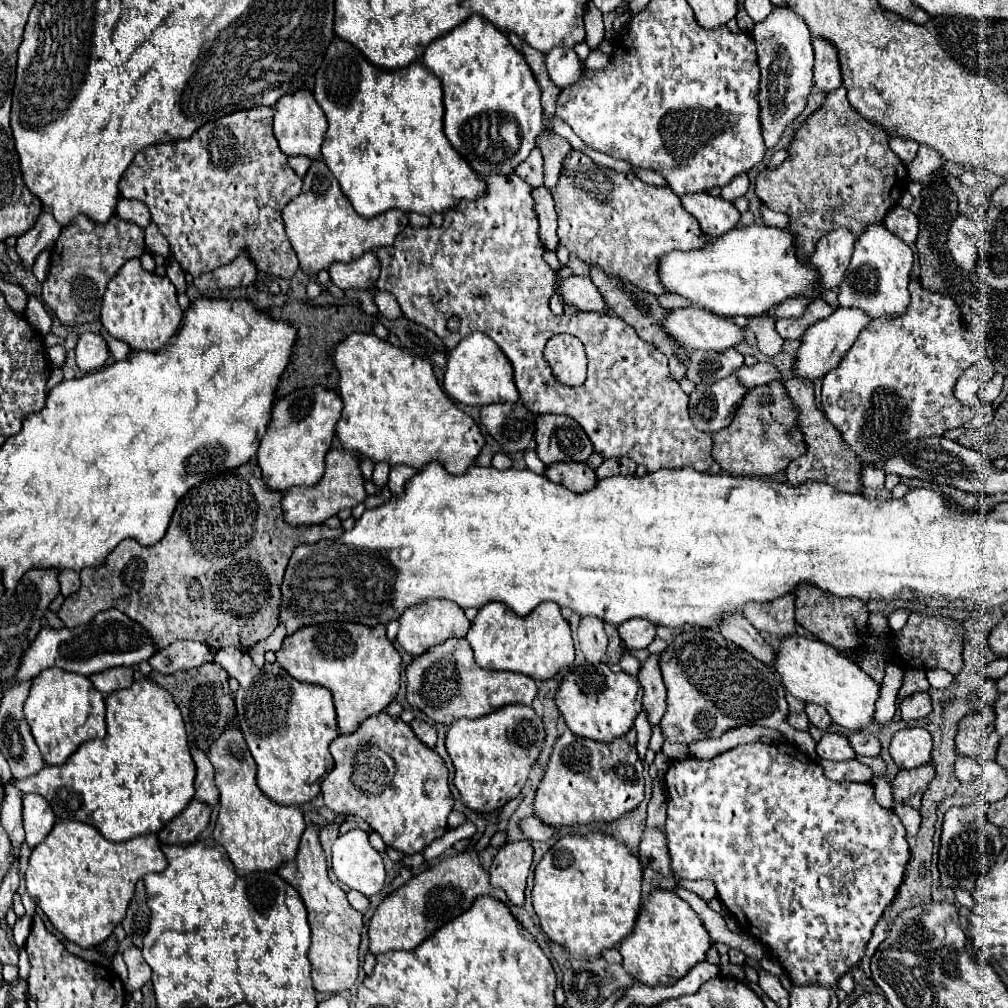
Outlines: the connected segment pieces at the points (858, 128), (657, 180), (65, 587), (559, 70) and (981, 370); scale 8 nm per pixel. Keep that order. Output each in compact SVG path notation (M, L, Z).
M844 88L830 92L824 106L802 124L788 148L786 162L778 168L762 170L756 178L756 196L762 200L762 204L790 218L786 230L794 236L796 256L802 262L808 262L816 242L836 228L846 228L858 238L866 226L882 224L888 210L900 202L900 196L906 192L906 188L908 170L904 162L890 150L888 132L858 116L858 112L848 104Z
M636 168L636 175L643 182L646 182L648 184L652 184L655 186L667 186L668 185L665 178L659 172L656 172L650 169Z
M60 572L58 582L60 582L60 590L62 590L64 598L68 598L80 590L80 578L76 572Z
M554 48L546 54L546 68L556 86L566 86L578 80L582 62L578 60L576 52L570 48Z
M980 360L978 364L974 364L970 370L966 370L962 374L962 378L956 384L956 396L964 406L976 406L976 392L994 376L994 366L990 364L990 360Z

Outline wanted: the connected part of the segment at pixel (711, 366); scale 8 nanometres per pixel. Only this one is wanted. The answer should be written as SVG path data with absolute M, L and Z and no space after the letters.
M734 348L726 352L694 350L690 352L686 378L692 380L694 384L714 384L734 374L738 368L742 368L742 364L744 364L744 356Z

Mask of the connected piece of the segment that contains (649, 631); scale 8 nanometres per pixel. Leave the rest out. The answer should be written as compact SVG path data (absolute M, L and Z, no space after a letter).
M628 620L626 624L618 626L620 640L626 644L630 650L642 650L646 648L654 638L656 638L656 626L650 624L648 620Z

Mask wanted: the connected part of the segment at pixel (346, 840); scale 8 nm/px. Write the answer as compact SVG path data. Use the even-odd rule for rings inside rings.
M350 830L332 846L332 870L340 882L364 896L374 896L384 888L382 856L370 846L364 830Z

